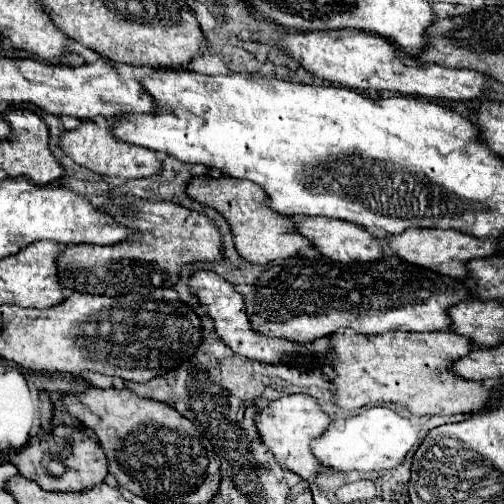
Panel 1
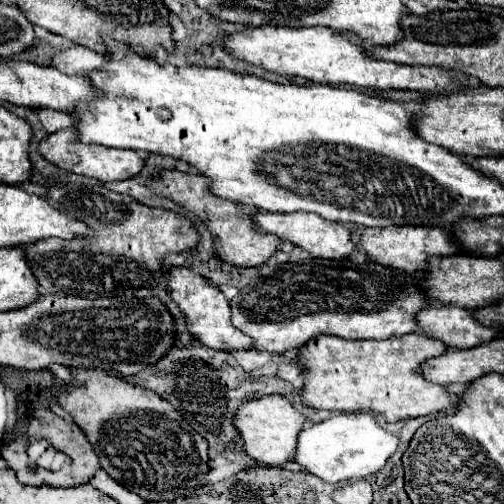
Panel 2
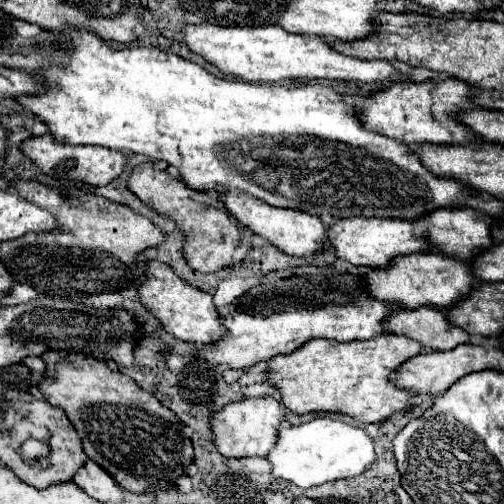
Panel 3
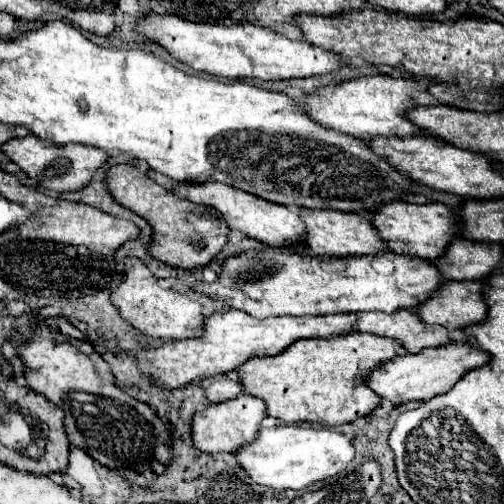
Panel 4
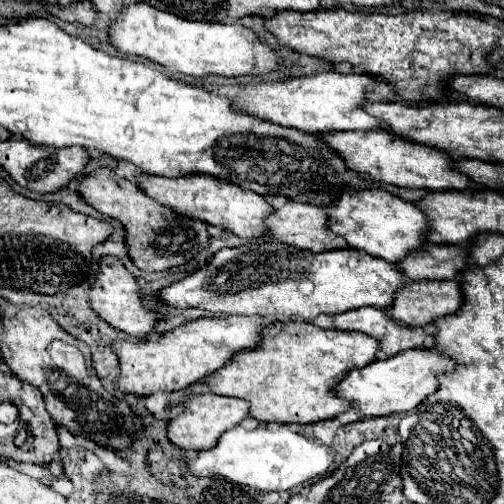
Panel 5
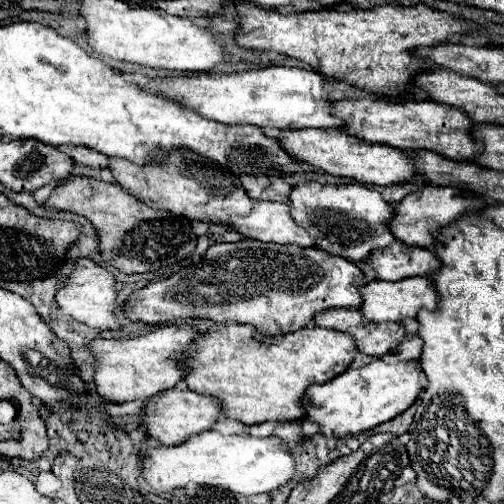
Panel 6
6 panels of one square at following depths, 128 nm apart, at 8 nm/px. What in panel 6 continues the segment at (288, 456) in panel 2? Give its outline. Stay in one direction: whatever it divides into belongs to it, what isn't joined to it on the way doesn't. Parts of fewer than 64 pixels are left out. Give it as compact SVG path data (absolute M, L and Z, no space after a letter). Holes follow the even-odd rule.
M170 388L170 390L164 390L162 394L152 396L146 402L144 416L140 418L140 426L158 444L176 446L176 444L184 442L184 438L190 436L190 434L200 434L204 430L210 430L220 414L222 414L222 408L220 408L216 398L204 396L204 394L196 394L192 390Z

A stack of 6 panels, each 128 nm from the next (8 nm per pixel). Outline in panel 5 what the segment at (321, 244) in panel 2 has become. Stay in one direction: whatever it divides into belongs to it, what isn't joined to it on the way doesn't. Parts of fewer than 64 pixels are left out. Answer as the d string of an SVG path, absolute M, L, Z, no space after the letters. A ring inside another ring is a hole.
M140 174L136 176L136 184L140 190L144 190L144 194L154 198L158 204L164 204L180 212L180 216L188 216L192 220L200 220L210 226L230 230L242 238L266 236L268 232L264 228L264 218L272 214L272 206L260 194L242 190L240 186L232 182L226 182L208 174L192 174L192 176L178 176L178 178Z

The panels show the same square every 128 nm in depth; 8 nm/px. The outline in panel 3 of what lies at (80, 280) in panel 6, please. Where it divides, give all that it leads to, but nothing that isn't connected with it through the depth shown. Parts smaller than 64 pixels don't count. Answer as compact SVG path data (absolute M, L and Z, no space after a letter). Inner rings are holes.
M158 260L146 262L144 280L138 288L138 300L146 306L148 312L154 314L154 318L160 322L164 332L168 332L184 342L202 346L202 344L212 344L224 336L224 326L220 324L212 296L202 290L192 288L190 284L180 280L172 272L172 268L168 268L166 264L160 264Z

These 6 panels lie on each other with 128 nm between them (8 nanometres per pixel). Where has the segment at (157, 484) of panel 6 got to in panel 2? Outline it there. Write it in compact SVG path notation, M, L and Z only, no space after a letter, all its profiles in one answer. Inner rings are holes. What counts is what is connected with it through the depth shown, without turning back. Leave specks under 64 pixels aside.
M336 414L328 420L308 424L296 444L294 462L324 482L340 482L350 478L366 478L378 472L398 446L398 436L386 432L372 414Z

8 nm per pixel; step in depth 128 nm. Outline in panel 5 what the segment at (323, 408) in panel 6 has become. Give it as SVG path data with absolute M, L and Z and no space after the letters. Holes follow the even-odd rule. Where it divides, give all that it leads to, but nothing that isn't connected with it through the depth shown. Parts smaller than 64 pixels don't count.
M426 348L404 350L392 358L374 360L364 368L352 370L340 382L340 388L334 388L334 394L340 396L342 400L348 400L352 408L358 410L360 420L372 416L390 416L416 408L426 396L436 392L438 376L452 368L454 368L452 360L436 354L434 350L426 350Z

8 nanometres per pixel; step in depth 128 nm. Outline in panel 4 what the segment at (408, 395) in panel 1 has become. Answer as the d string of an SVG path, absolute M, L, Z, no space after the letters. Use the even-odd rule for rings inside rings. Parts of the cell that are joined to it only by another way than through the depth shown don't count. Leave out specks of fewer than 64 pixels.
M362 332L338 334L334 338L304 338L292 342L278 356L250 358L236 374L244 394L266 402L268 416L284 420L286 424L310 422L338 426L370 414L382 402L382 398L366 386L366 376L378 364L392 360L398 350L400 342Z

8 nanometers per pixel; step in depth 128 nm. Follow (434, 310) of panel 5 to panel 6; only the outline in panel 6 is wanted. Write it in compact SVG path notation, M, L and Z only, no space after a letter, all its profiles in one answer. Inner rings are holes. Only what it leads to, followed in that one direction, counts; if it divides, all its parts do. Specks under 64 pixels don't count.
M424 276L404 278L396 282L386 280L372 280L360 288L360 296L364 298L364 304L360 306L360 314L364 320L376 320L376 322L404 322L406 318L416 318L416 312L420 308L434 310L438 306L438 296L432 288L432 282Z

